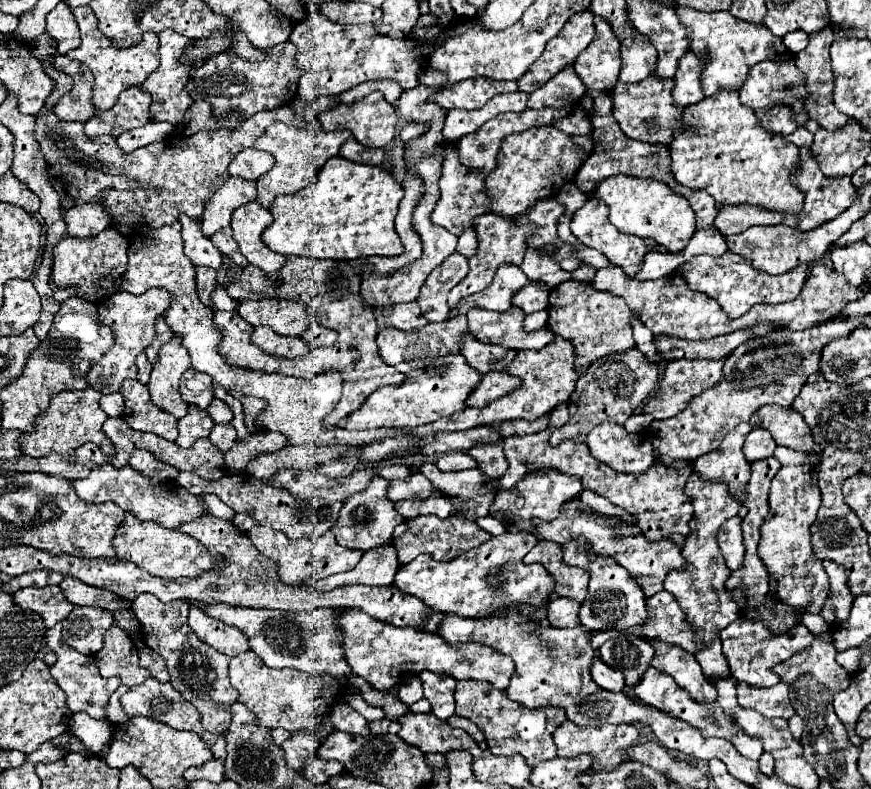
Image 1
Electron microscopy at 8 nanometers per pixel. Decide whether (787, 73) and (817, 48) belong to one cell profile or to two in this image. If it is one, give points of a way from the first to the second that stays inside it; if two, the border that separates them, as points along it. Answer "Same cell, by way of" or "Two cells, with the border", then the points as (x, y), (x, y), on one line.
Two cells, with the border (795, 58), (796, 67), (804, 73), (804, 87), (808, 91), (808, 95), (804, 97), (804, 111), (806, 111), (806, 115), (810, 119)

